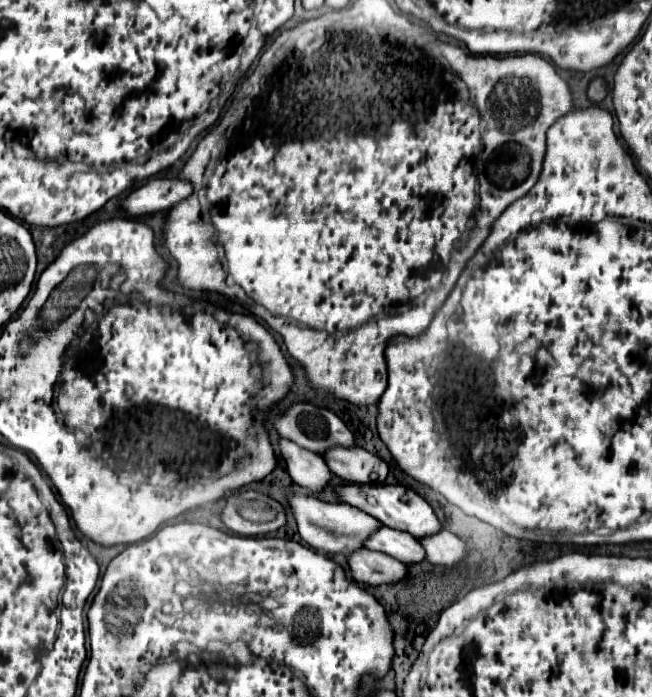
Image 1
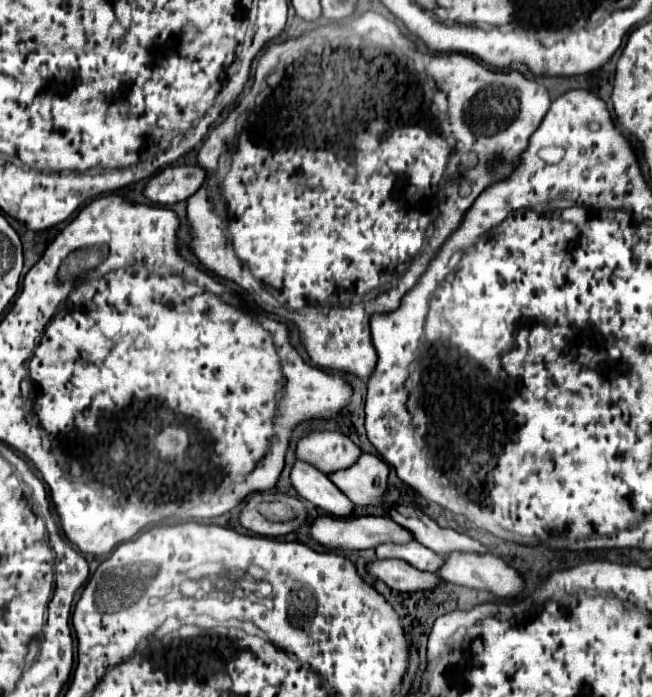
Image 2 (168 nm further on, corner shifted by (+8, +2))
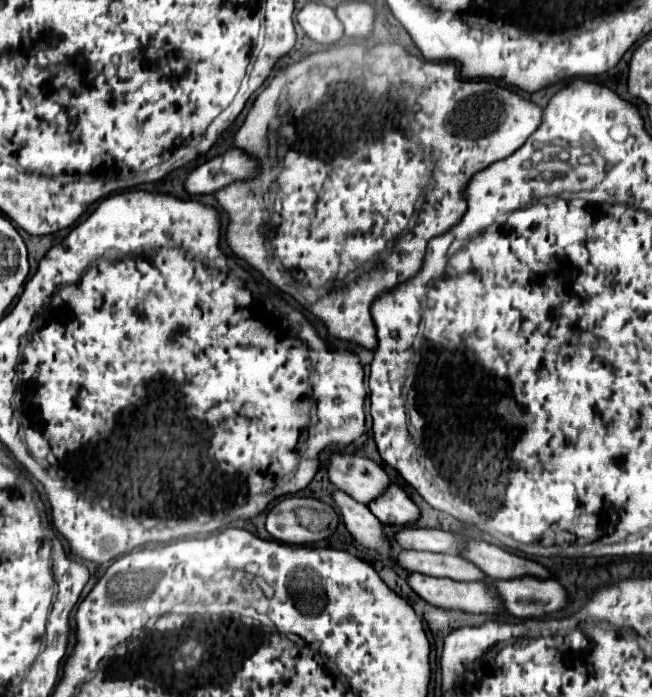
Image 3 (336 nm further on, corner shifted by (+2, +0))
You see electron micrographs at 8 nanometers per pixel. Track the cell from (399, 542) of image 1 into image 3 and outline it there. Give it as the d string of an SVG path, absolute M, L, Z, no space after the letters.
M402 550L398 554L398 564L402 568L408 568L410 572L420 572L426 576L450 578L450 580L460 580L460 582L478 582L482 580L482 576L486 576L478 566L452 554Z

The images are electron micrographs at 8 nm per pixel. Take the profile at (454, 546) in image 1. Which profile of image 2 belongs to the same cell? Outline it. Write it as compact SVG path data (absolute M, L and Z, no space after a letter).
M452 552L436 574L468 588L488 588L498 596L514 596L522 590L522 576L494 554Z

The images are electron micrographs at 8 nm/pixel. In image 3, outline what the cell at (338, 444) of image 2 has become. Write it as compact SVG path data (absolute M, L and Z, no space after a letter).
M332 456L328 462L328 474L336 488L352 496L362 504L374 502L392 484L390 476L380 464L362 456Z

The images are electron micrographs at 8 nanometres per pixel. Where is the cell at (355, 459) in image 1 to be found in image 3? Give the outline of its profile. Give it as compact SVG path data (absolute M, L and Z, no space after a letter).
M392 484L378 500L370 502L370 512L388 526L408 526L420 518L418 506L396 484Z

